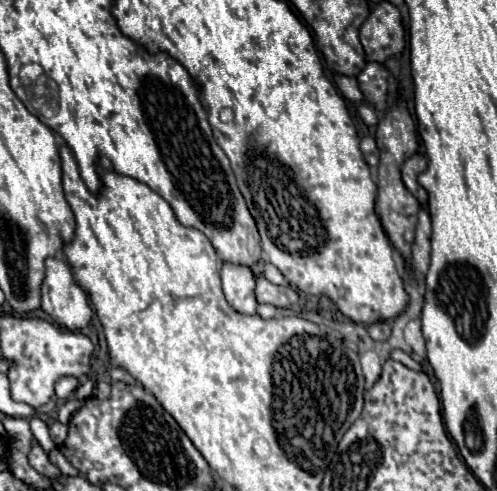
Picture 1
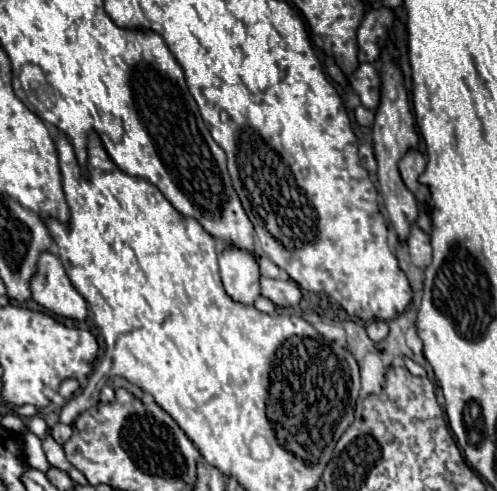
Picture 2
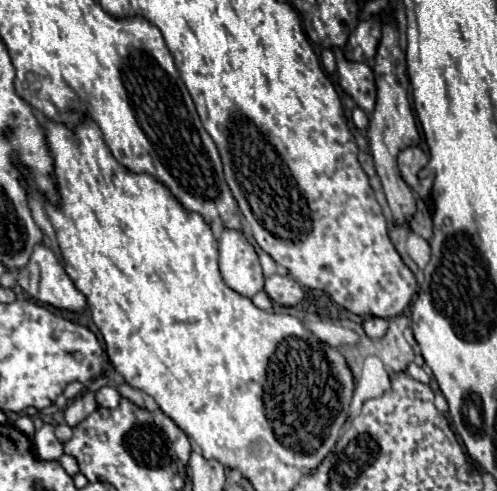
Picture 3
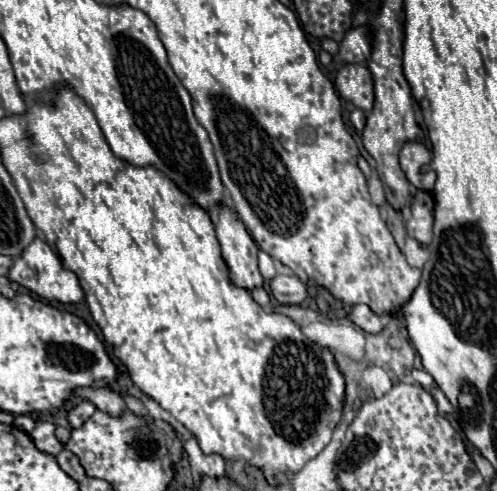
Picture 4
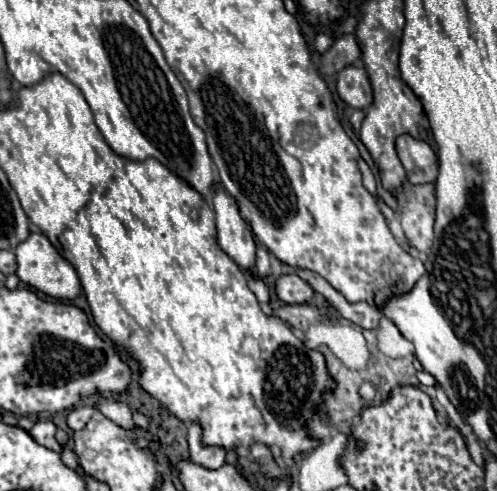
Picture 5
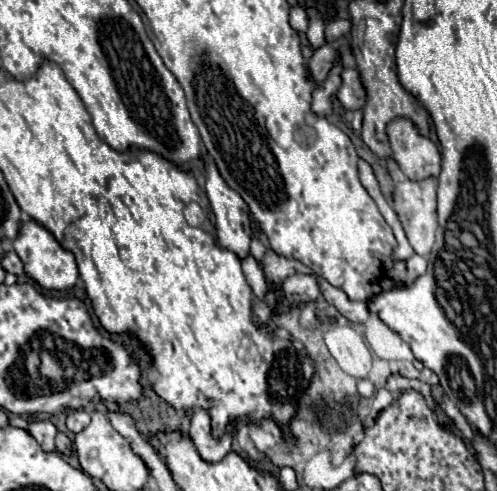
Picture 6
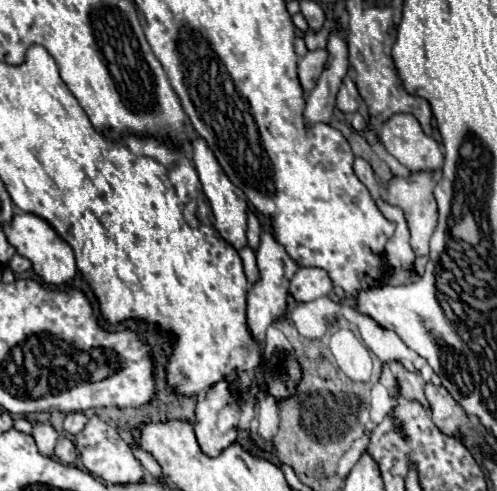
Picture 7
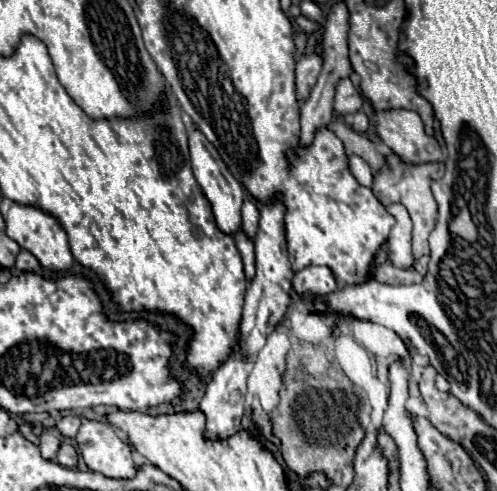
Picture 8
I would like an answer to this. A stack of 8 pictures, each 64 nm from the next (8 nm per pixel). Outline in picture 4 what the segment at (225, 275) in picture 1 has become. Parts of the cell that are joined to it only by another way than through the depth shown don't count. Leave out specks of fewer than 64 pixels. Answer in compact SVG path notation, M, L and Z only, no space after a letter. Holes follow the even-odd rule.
M220 202L218 206L218 224L216 224L216 234L218 242L222 246L222 256L228 264L230 270L230 280L236 286L242 288L260 288L264 286L264 280L258 270L258 246L248 234L246 226L242 220L236 216L236 212Z

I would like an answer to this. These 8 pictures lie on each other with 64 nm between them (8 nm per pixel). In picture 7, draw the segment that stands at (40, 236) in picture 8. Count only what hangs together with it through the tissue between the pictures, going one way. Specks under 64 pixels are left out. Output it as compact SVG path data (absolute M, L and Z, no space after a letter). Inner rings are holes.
M14 212L8 228L6 228L8 242L16 248L18 254L26 256L34 264L34 272L46 282L46 284L64 284L70 282L76 274L76 262L74 252L66 240L58 236L58 232L40 216L30 212Z

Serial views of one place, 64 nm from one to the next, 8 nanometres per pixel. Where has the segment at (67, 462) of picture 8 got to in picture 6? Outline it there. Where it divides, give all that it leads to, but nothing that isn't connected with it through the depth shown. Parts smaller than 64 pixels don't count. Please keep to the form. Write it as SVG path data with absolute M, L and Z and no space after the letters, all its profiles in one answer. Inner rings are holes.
M62 432L56 436L56 452L60 452L62 456L72 456L72 442Z

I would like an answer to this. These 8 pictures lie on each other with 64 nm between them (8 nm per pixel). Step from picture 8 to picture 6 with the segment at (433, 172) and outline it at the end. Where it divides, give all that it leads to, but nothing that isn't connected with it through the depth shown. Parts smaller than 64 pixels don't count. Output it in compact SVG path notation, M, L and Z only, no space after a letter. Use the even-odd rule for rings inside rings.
M430 176L424 180L404 180L394 188L394 190L404 190L404 192L398 192L398 198L394 200L394 210L400 216L400 222L406 230L406 236L410 238L414 252L420 256L428 256L430 248L434 244L434 232L436 232L436 224L438 224L436 186L438 186L438 178Z

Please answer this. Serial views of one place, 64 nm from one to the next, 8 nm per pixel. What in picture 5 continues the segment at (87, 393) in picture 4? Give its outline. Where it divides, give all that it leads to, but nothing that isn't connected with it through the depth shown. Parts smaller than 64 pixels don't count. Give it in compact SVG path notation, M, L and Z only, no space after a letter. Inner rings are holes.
M101 397L97 405L100 412L117 425L126 430L132 430L135 428L132 413L127 404L120 400L110 401Z

